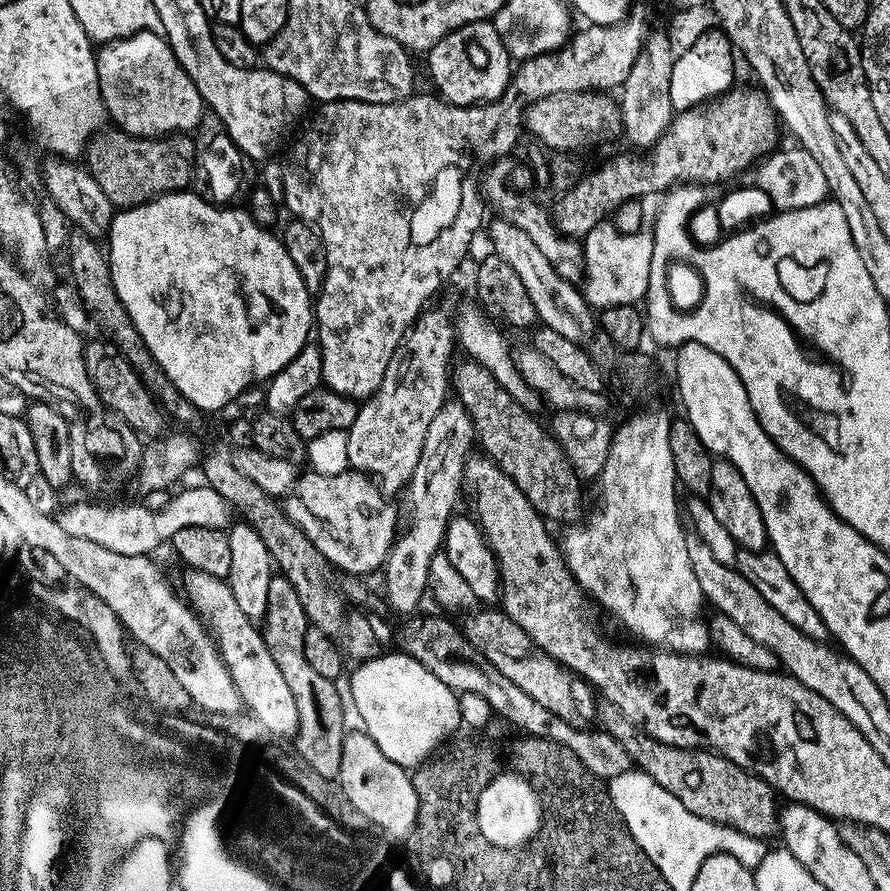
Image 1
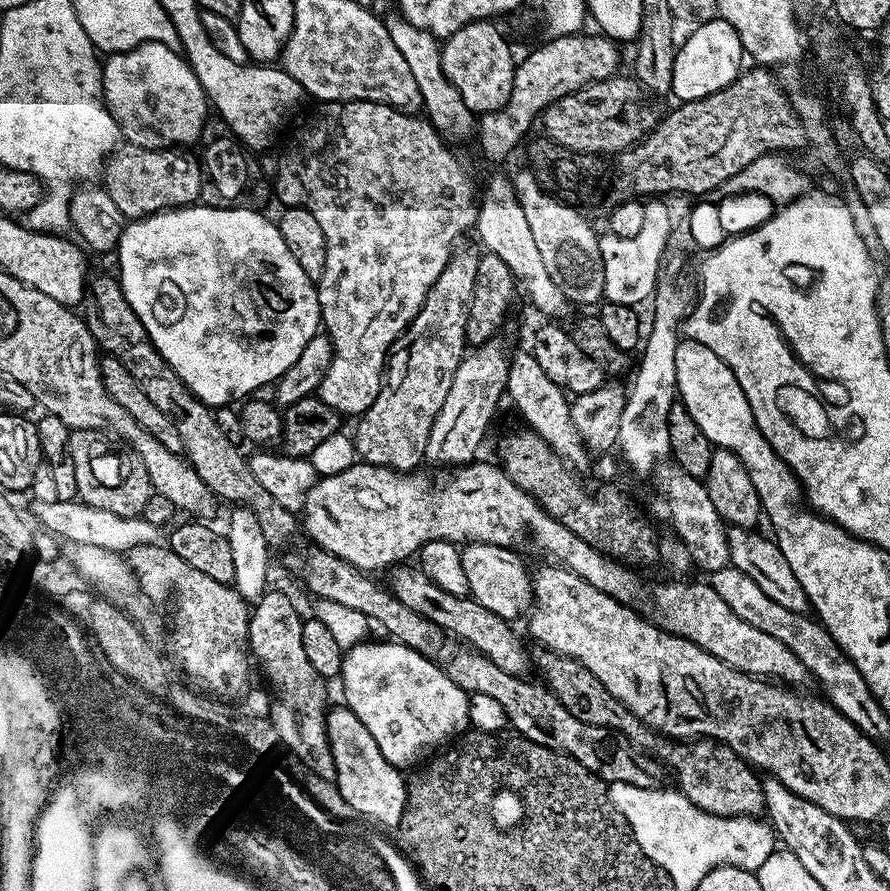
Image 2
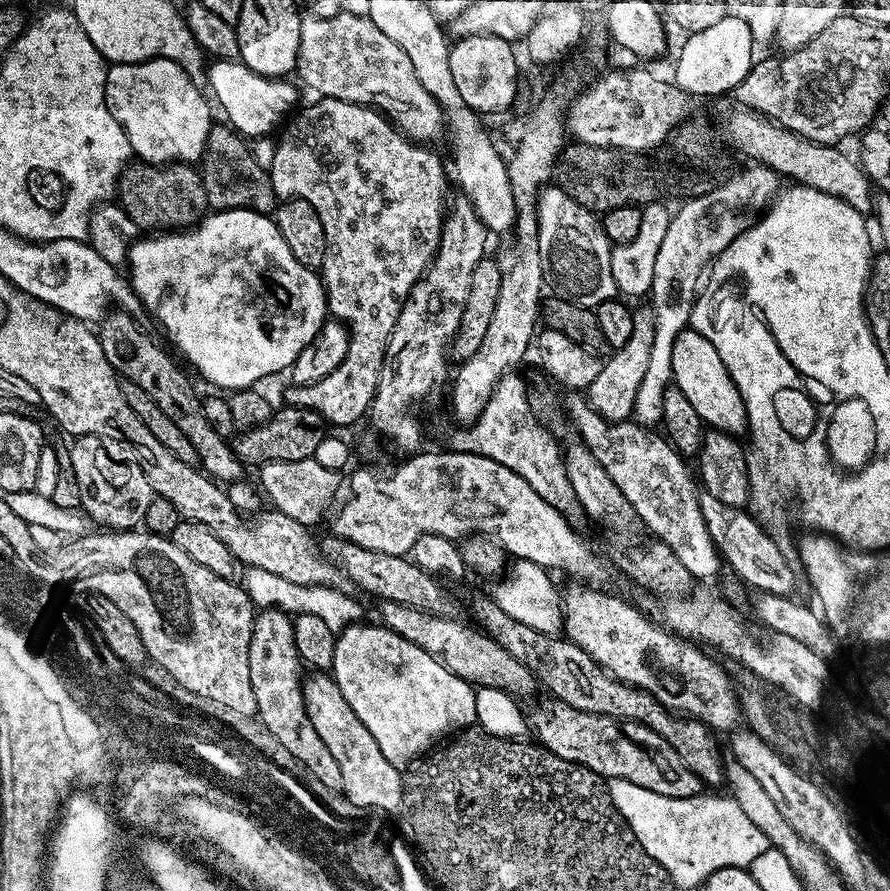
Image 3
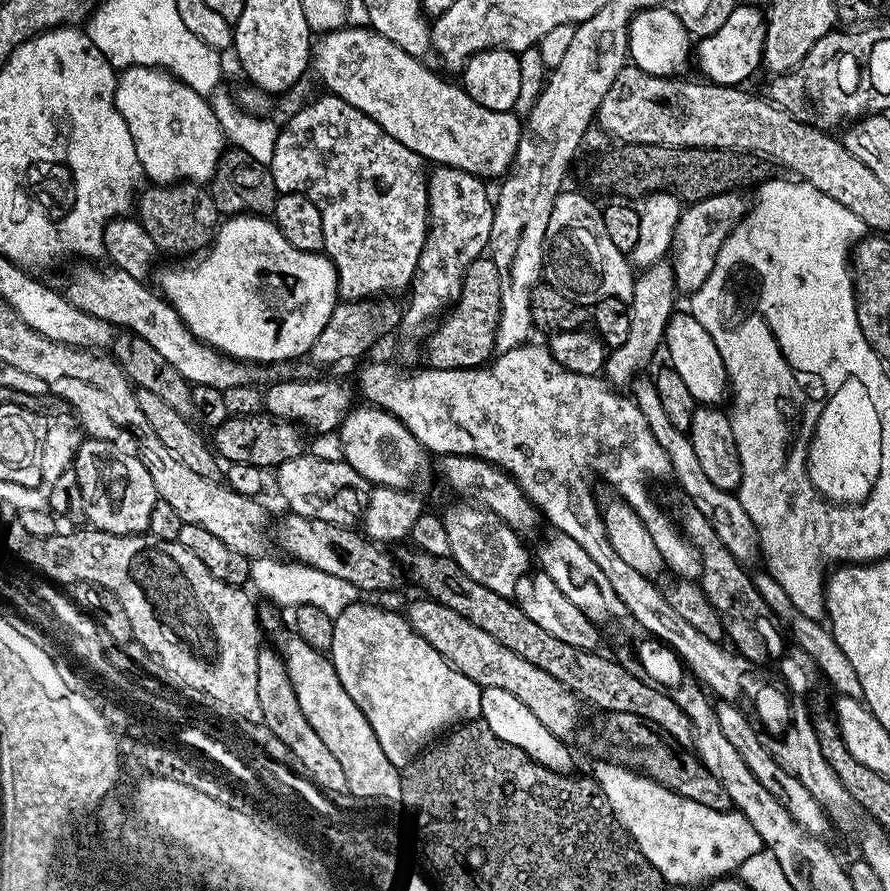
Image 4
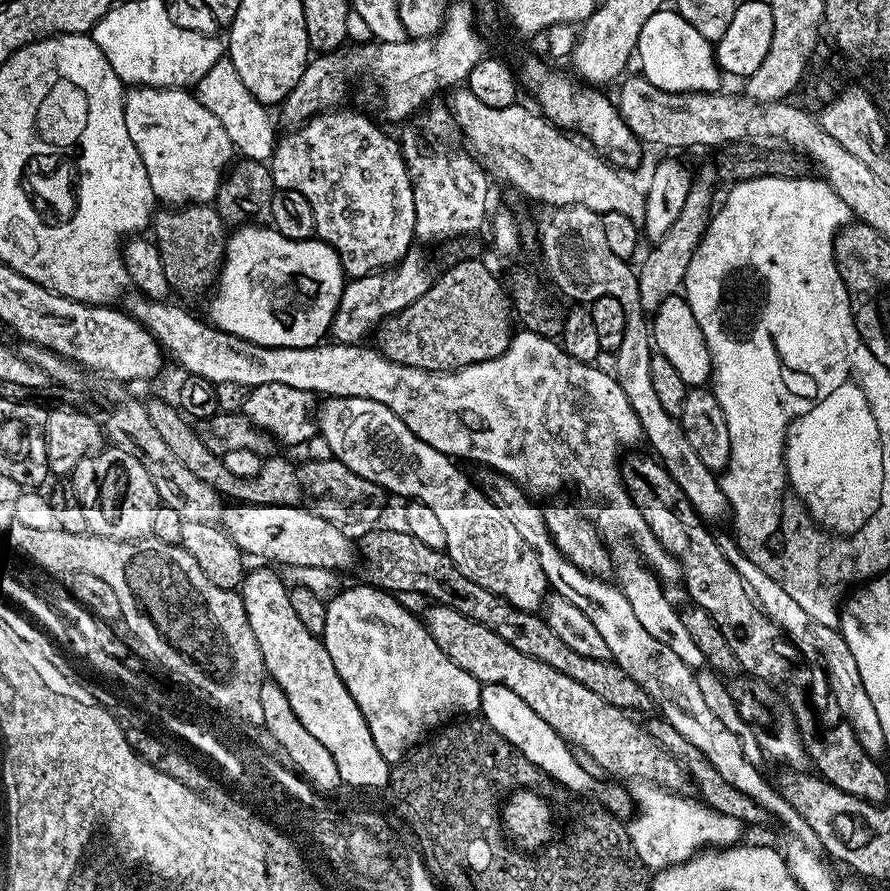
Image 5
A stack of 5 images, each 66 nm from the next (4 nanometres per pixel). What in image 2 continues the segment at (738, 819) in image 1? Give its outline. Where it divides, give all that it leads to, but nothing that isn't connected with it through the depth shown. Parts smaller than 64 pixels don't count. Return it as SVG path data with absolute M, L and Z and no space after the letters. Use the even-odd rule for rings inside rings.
M536 646L531 649L530 660L540 671L539 679L549 692L554 693L558 702L570 710L582 722L590 726L602 726L615 732L621 732L635 748L641 748L649 756L660 761L665 769L676 771L675 787L687 800L694 802L702 810L719 816L759 817L765 811L764 786L761 777L730 746L719 744L717 740L697 738L687 742L677 742L671 738L658 738L647 724L638 719L631 710L622 706L582 662L569 656L552 652L546 647Z

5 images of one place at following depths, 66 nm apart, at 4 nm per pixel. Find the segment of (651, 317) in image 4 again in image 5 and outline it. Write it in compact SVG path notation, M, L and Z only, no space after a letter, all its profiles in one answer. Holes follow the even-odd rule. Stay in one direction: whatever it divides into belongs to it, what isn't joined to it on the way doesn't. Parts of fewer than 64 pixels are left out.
M697 175L690 186L690 194L686 194L686 203L682 205L682 210L678 218L674 218L674 226L666 230L666 234L661 240L655 241L651 245L648 257L638 264L638 294L640 295L640 305L645 313L652 314L666 298L677 295L681 291L684 279L688 273L688 267L692 261L692 255L696 253L696 248L700 245L700 238L704 235L710 217L714 212L712 204L712 182L711 175Z

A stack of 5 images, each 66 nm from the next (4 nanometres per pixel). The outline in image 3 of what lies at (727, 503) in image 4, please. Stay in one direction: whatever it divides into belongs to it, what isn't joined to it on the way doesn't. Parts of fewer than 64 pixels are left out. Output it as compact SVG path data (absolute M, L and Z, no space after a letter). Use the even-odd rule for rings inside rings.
M705 491L700 492L700 509L706 530L710 530L710 538L716 543L716 551L720 553L723 563L732 567L732 572L738 579L745 580L756 592L793 595L792 570L772 538L773 533L765 530L751 511L726 506L724 502L718 502L714 494Z

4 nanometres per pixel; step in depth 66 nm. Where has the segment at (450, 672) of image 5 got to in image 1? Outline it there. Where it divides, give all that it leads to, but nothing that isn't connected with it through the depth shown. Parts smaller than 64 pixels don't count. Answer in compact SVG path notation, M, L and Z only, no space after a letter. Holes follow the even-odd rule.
M393 650L389 656L388 654L389 652L355 665L356 669L352 672L352 704L364 723L361 724L363 731L374 738L378 750L382 750L382 754L386 754L390 762L398 762L398 766L415 770L441 747L439 744L456 727L461 727L459 695L453 688L446 686L446 682L434 678L434 674L430 674L430 670L422 666L422 662L399 650Z

